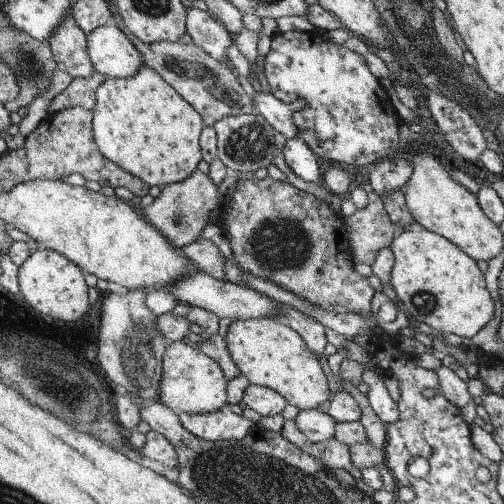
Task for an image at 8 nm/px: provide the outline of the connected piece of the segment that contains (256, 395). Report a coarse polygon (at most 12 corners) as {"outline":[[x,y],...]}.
{"outline":[[250,384],[243,401],[262,416],[280,414],[287,399],[274,389]]}

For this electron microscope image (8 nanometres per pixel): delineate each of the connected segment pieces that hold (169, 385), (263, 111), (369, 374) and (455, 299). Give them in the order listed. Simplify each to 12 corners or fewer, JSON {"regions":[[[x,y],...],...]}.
{"regions":[[[186,340],[170,342],[159,402],[176,414],[226,404],[219,364]],[[252,93],[254,108],[287,139],[298,134],[290,103]],[[372,370],[362,378],[370,386],[367,397],[386,425],[401,417],[399,406]],[[415,227],[391,244],[408,317],[466,343],[494,318],[477,261]]]}

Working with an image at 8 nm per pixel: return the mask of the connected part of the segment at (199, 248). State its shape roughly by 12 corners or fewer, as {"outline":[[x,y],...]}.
{"outline":[[200,238],[182,252],[196,270],[224,279],[224,256]]}

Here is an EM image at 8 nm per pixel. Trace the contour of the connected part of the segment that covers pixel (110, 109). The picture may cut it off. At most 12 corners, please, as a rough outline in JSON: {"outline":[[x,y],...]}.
{"outline":[[158,72],[107,77],[93,137],[151,187],[202,160],[202,117]]}

